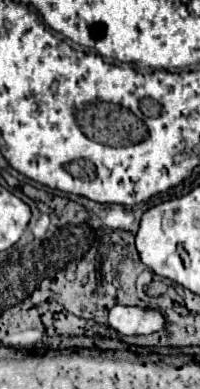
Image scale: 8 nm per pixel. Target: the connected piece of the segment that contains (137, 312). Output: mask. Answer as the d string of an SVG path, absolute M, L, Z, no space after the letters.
M114 305L108 315L108 325L122 335L150 335L166 327L166 319L152 307Z

